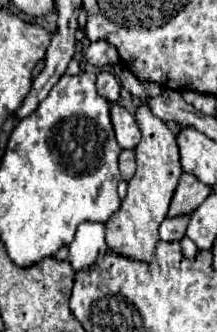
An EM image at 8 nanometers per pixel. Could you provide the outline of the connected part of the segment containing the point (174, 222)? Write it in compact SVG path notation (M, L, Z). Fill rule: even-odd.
M180 214L180 216L174 216L174 218L166 218L160 226L160 238L164 242L174 242L174 240L180 240L186 232L186 226L188 226L188 220L190 220L190 214Z

